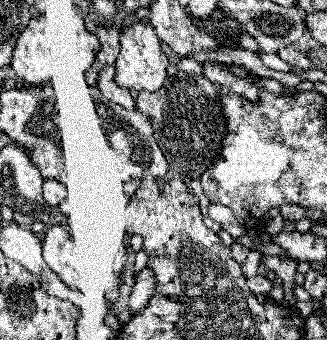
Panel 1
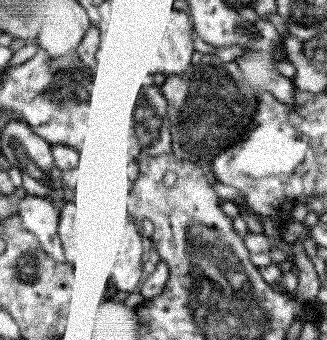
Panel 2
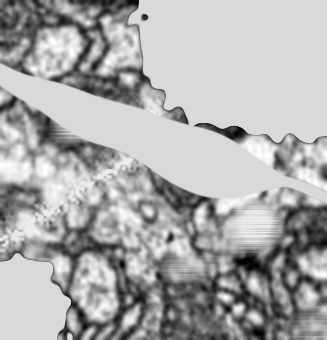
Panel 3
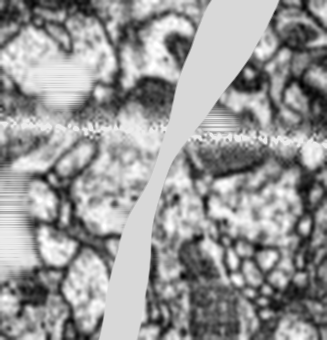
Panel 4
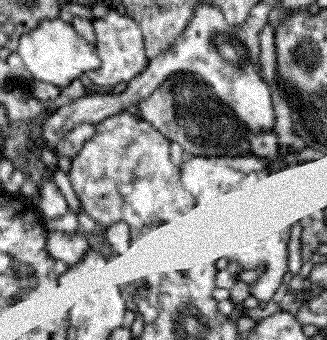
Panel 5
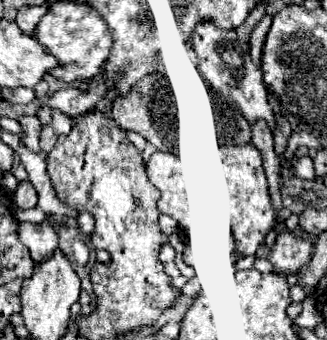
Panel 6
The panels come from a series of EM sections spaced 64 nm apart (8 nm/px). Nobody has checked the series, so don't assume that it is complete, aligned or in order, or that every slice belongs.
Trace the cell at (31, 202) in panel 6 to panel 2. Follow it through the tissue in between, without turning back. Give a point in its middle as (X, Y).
(29, 154)

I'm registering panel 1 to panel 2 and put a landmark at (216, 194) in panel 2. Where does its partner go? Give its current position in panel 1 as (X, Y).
(204, 211)

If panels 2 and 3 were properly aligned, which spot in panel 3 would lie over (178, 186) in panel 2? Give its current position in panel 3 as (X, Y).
(156, 222)

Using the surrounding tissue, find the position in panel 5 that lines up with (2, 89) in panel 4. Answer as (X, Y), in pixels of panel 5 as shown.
(20, 75)

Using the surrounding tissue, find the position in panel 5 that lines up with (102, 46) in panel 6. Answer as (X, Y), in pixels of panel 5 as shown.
(137, 54)

